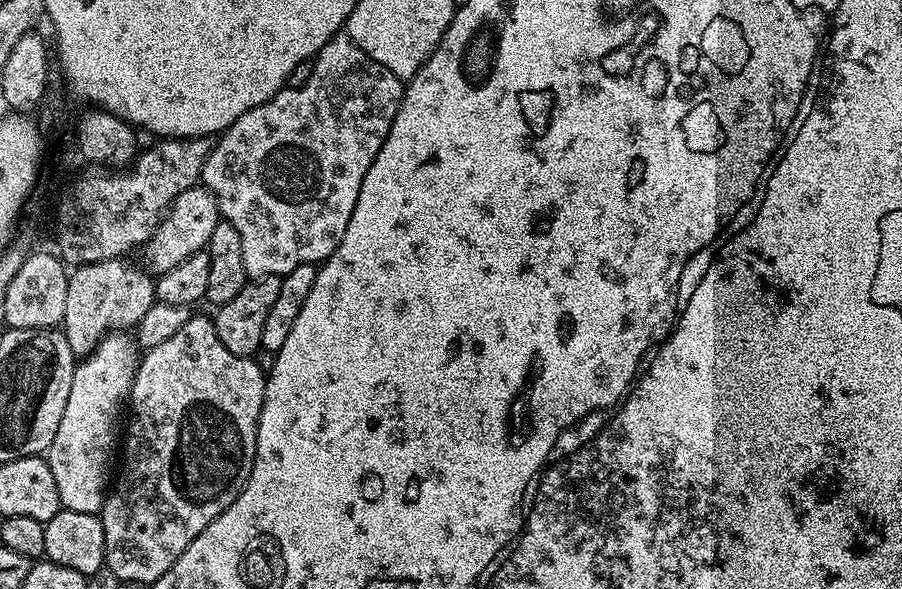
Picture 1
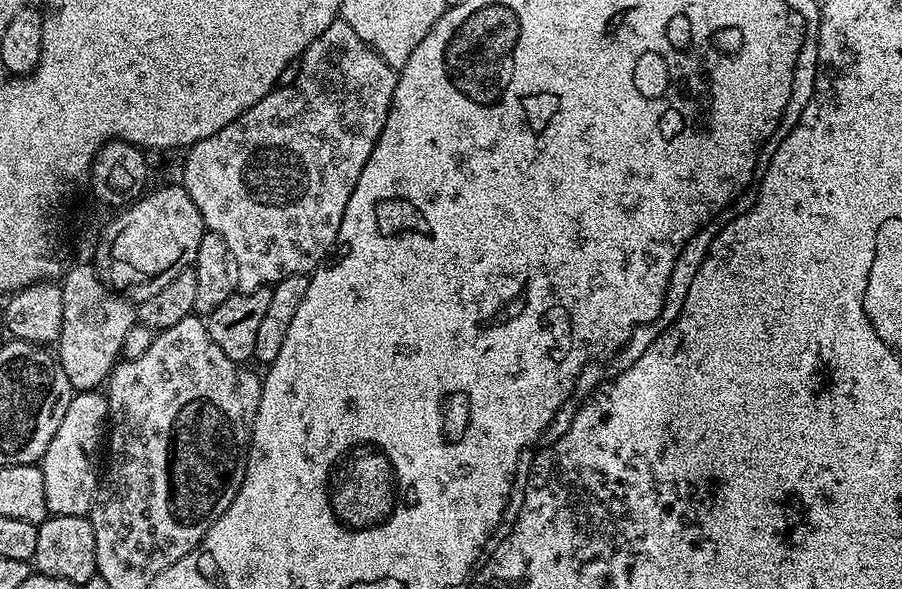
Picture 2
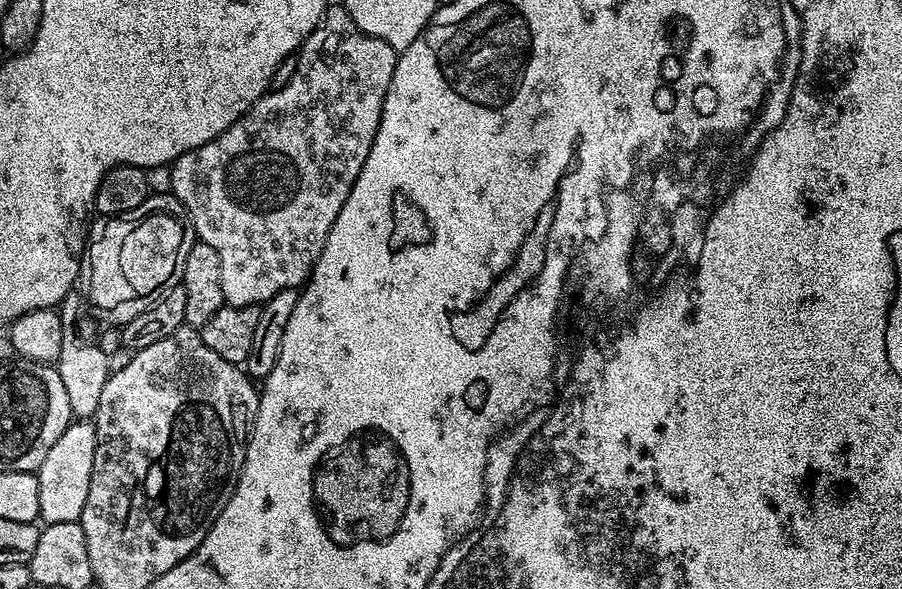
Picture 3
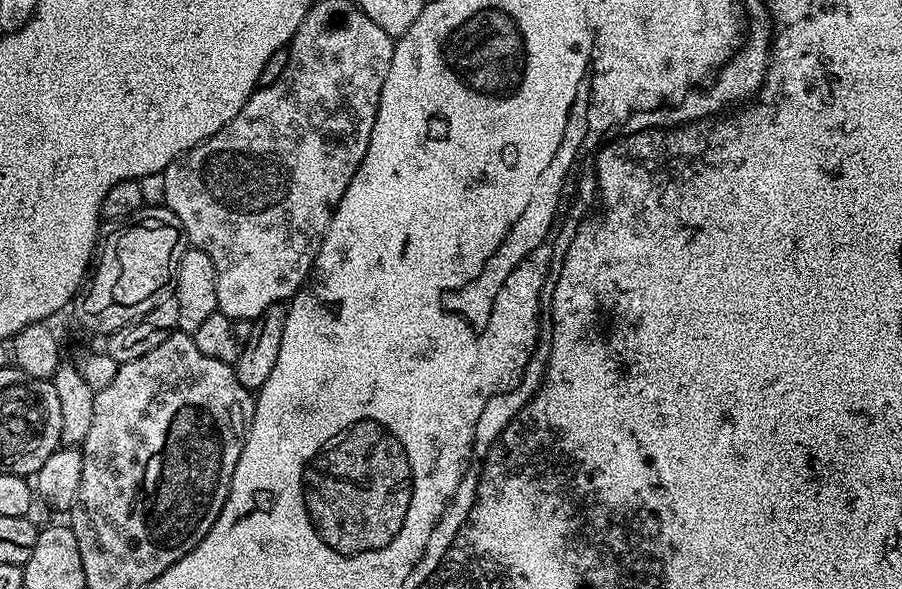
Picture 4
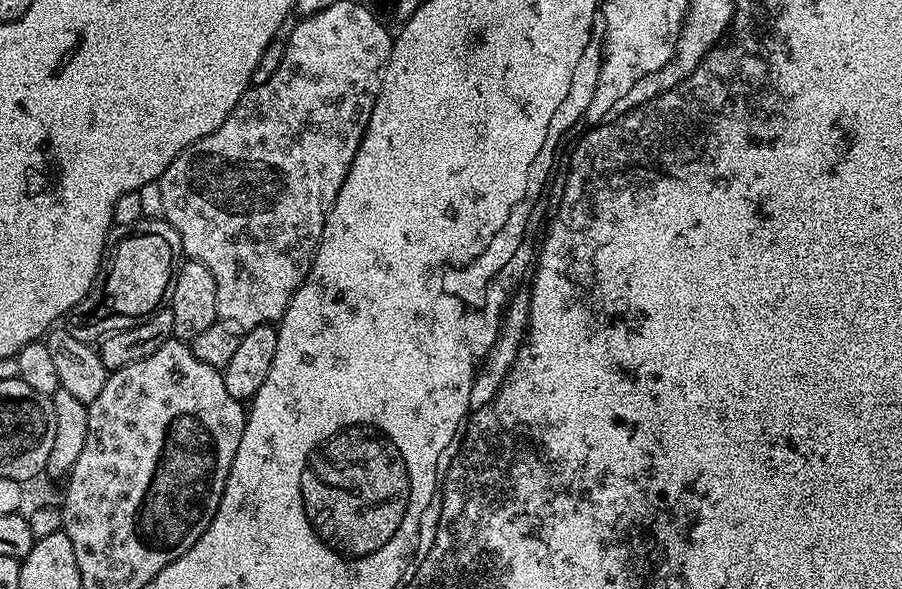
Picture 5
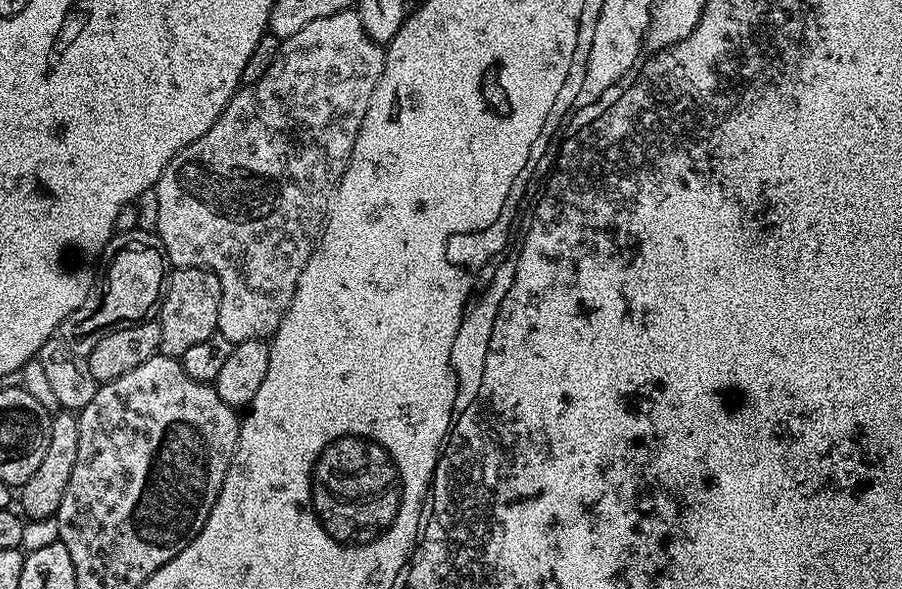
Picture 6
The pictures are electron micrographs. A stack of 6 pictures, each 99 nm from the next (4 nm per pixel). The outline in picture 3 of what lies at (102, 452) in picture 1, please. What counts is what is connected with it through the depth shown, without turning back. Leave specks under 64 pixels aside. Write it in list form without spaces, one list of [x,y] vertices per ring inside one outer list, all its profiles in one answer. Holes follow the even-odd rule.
[[[73,422],[69,424],[67,430],[62,434],[62,438],[58,438],[58,442],[54,442],[54,446],[50,446],[50,454],[46,454],[46,458],[42,458],[42,466],[36,472],[38,478],[38,510],[40,511],[40,520],[44,524],[53,524],[54,522],[77,522],[82,514],[82,506],[86,506],[86,494],[90,494],[90,474],[94,470],[94,446],[96,445],[96,426],[92,422]]]

